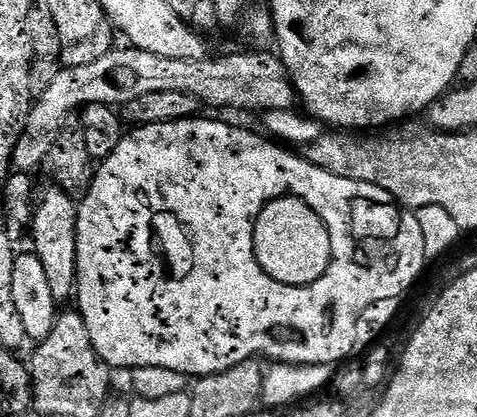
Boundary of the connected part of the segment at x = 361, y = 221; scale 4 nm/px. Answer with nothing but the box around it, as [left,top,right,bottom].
[75,119,427,379]

